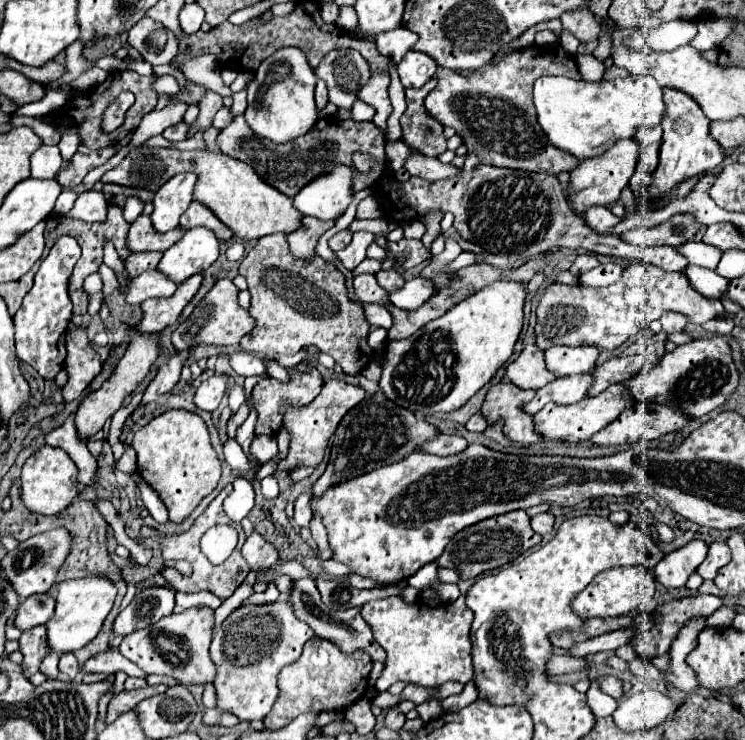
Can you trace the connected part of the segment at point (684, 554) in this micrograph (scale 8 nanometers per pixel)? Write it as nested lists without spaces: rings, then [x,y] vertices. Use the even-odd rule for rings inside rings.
[[[693,539],[681,549],[667,553],[663,561],[655,565],[653,575],[667,589],[679,589],[687,583],[689,575],[703,563],[705,555],[707,555],[707,543],[703,539]]]

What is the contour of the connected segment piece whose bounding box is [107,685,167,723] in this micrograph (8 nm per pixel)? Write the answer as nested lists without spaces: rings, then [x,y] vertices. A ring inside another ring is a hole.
[[[155,685],[155,687],[145,687],[145,689],[135,689],[135,691],[121,691],[117,697],[113,697],[109,701],[109,709],[107,709],[107,723],[113,723],[121,713],[127,713],[131,709],[135,709],[135,705],[139,705],[139,701],[149,699],[153,695],[165,693],[167,685]]]

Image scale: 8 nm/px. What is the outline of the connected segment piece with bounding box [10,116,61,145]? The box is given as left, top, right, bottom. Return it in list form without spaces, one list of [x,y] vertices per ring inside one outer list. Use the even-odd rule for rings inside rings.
[[[16,116],[11,120],[10,125],[12,127],[24,125],[31,127],[43,139],[45,145],[57,145],[61,139],[61,135],[54,127],[39,121],[35,117]]]

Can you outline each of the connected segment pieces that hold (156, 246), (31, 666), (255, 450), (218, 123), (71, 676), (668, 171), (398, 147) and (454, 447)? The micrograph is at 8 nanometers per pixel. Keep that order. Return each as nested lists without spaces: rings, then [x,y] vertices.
[[[139,215],[135,219],[135,223],[131,225],[129,229],[129,249],[133,253],[137,251],[165,251],[169,249],[175,241],[179,241],[183,235],[185,235],[187,229],[183,227],[177,227],[173,231],[167,231],[167,233],[159,233],[155,231],[155,227],[151,225],[151,217],[149,215]]]
[[[37,625],[35,629],[29,629],[21,635],[19,639],[21,645],[21,653],[23,653],[23,671],[27,677],[31,677],[33,673],[39,671],[41,661],[51,653],[51,649],[47,649],[47,627],[45,625]]]
[[[257,435],[249,447],[249,453],[259,461],[259,463],[267,463],[277,455],[277,439],[275,437],[267,437],[267,435]]]
[[[222,107],[213,119],[213,126],[219,130],[223,129],[233,120],[230,108]]]
[[[63,653],[61,655],[61,661],[59,661],[59,679],[63,681],[75,681],[77,673],[79,673],[79,663],[75,661],[75,655],[73,653]]]
[[[663,89],[667,113],[663,117],[663,143],[659,149],[659,167],[651,177],[651,185],[647,187],[647,197],[667,197],[669,191],[687,177],[701,175],[707,169],[717,167],[723,161],[723,147],[715,137],[711,137],[711,119],[701,113],[699,103],[687,93],[679,93],[679,89]]]
[[[387,141],[385,143],[385,155],[387,155],[387,165],[389,169],[393,169],[395,173],[401,171],[401,167],[405,165],[405,159],[413,153],[413,147],[407,147],[403,141]]]
[[[441,433],[439,437],[435,437],[433,441],[429,443],[423,443],[419,447],[419,451],[425,451],[425,453],[433,453],[433,455],[455,455],[455,453],[461,453],[465,451],[467,447],[467,439],[465,437],[459,437],[459,435],[445,435]]]

